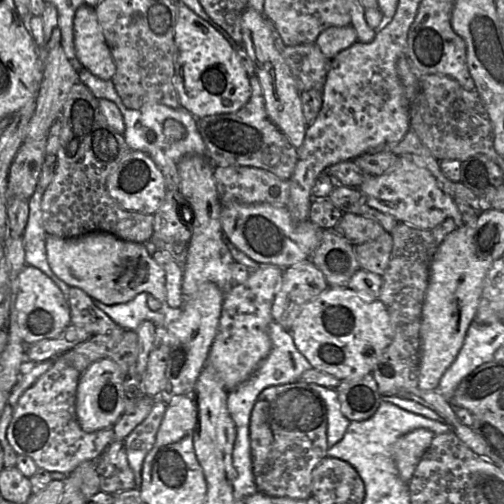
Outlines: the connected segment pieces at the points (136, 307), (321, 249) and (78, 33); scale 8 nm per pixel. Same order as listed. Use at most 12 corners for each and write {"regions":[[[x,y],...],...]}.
{"regions":[[[140,293],[118,305],[94,304],[123,329],[136,331],[143,321],[164,327],[164,315],[147,306]],[[325,229],[311,256],[329,288],[360,268],[354,246]],[[93,7],[73,20],[82,68],[111,80],[115,62]]]}

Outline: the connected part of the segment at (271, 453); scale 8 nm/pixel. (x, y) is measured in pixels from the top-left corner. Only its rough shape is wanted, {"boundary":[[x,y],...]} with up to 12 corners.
{"boundary":[[316,384],[270,386],[250,418],[259,492],[307,500],[326,458]]}

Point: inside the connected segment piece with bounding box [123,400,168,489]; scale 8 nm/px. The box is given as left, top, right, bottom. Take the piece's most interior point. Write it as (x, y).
(139, 442)

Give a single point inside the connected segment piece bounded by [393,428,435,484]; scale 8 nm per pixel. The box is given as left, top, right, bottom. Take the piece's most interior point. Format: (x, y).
(408, 450)

